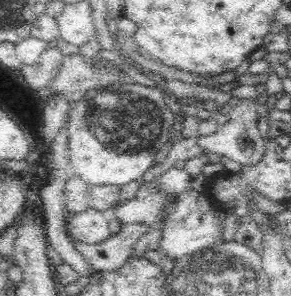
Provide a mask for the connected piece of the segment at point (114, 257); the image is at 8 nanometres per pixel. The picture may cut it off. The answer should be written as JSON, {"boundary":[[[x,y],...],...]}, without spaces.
{"boundary":[[[142,223],[124,224],[119,232],[100,243],[88,245],[73,242],[73,244],[90,268],[97,272],[112,271],[120,269],[128,261],[140,236],[152,229],[152,226]]]}

